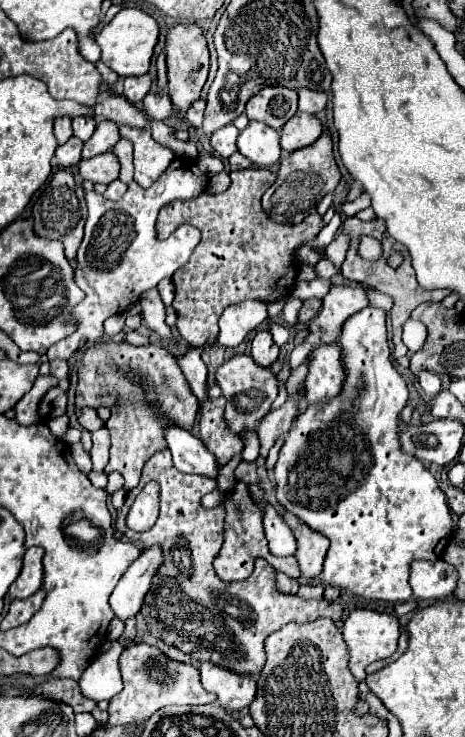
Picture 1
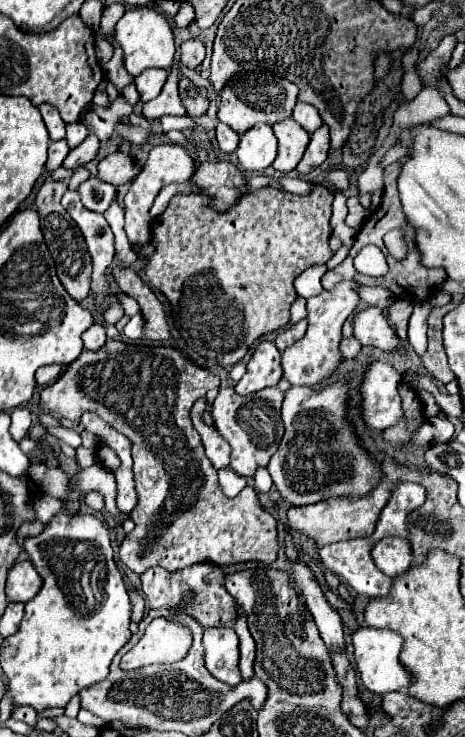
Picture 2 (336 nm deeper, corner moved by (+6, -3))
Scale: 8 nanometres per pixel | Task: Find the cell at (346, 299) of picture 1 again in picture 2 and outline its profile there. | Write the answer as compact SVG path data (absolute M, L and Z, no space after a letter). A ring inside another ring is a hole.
M376 306L362 310L356 316L354 336L364 346L376 346L376 348L386 350L386 352L398 352L400 350L400 340L398 340L394 328L388 324L386 316Z

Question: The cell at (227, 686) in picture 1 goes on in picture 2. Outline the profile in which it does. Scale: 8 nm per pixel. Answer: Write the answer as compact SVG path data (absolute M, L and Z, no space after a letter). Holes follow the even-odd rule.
M206 628L204 632L204 650L206 650L206 668L218 680L236 686L242 682L238 668L238 636L234 628Z

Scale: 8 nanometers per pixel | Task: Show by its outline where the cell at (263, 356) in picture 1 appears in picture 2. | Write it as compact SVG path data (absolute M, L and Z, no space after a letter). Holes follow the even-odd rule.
M262 340L246 364L246 374L240 378L240 382L234 386L234 390L240 396L248 396L262 388L276 386L280 382L280 378L282 378L280 352L272 342Z

